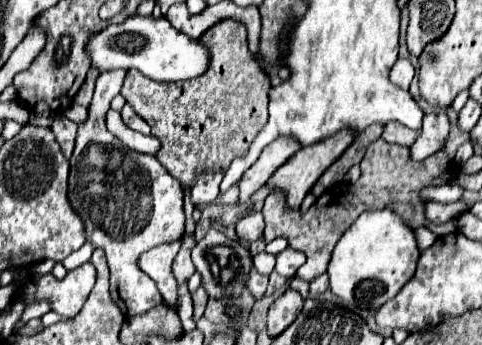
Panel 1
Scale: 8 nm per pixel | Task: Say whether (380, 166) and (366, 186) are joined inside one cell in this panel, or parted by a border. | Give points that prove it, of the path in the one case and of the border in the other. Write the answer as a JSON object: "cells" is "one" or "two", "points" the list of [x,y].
{"cells":"one","points":[[375,177]]}

